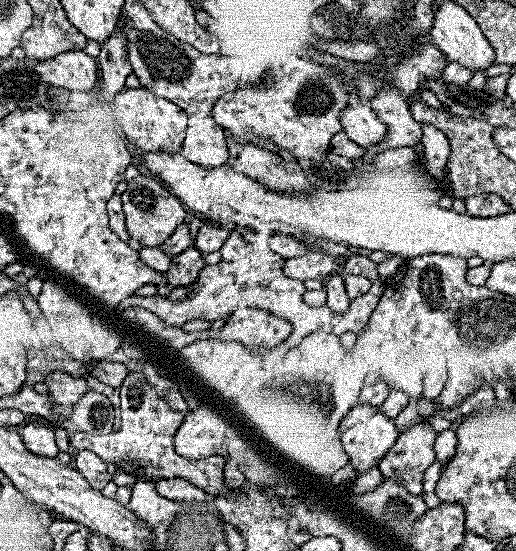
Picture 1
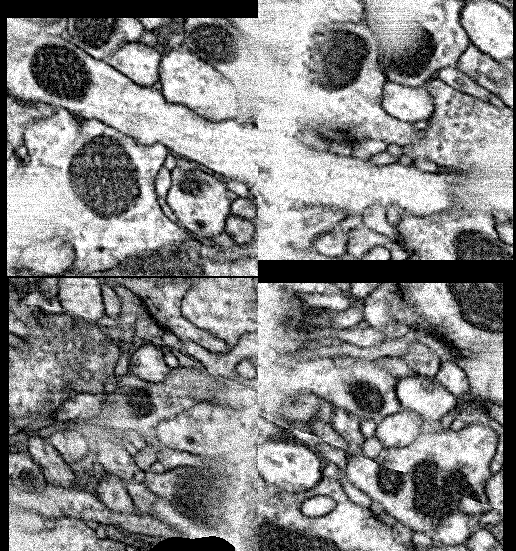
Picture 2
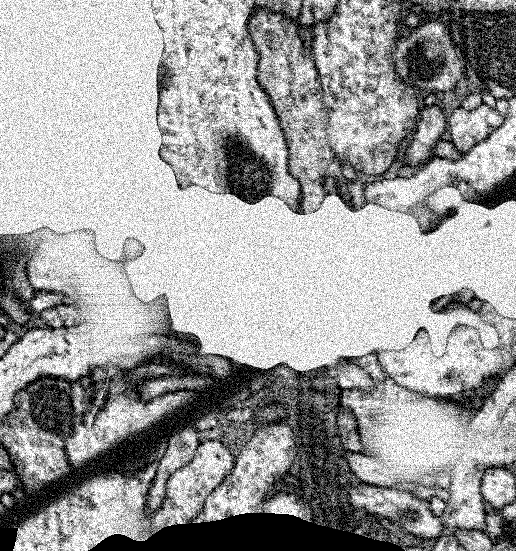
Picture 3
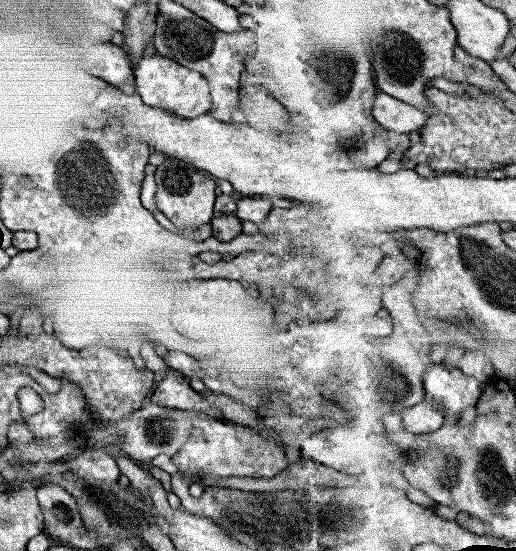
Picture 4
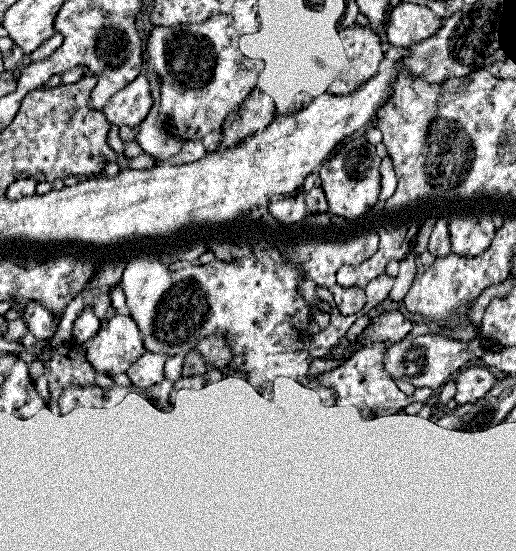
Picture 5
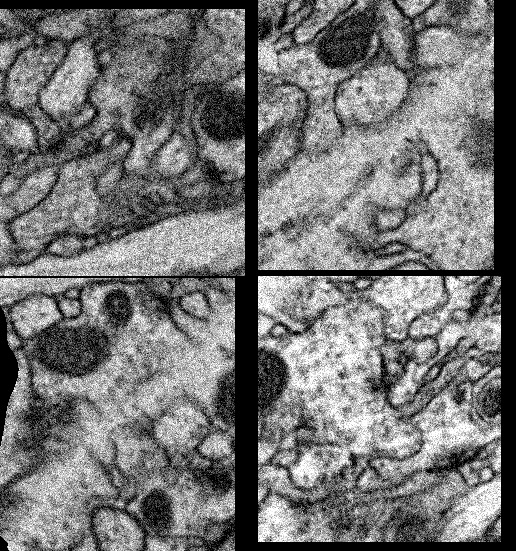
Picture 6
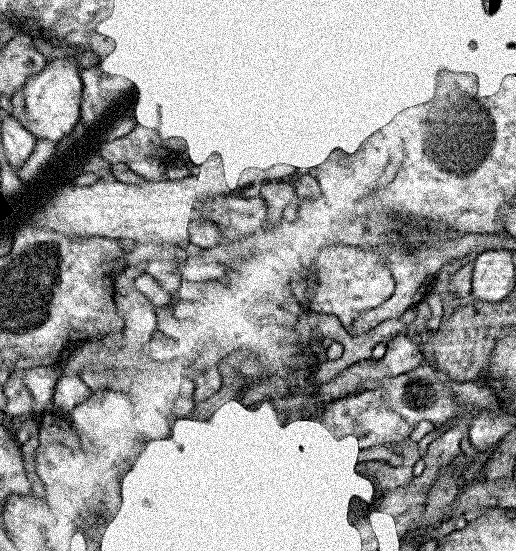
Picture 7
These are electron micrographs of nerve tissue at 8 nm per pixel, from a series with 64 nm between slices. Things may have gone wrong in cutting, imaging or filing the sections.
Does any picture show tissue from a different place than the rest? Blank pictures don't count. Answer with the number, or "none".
3

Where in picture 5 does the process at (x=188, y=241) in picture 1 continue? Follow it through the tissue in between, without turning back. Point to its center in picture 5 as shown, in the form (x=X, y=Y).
(x=317, y=202)

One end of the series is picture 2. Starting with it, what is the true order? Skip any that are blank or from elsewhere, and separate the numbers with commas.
2, 7, 4, 5, 6, 1

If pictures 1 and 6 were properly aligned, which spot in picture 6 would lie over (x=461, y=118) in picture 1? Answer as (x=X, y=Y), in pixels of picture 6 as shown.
(x=80, y=158)

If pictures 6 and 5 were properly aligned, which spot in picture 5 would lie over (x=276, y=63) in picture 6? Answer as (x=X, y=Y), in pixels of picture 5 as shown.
(x=254, y=26)

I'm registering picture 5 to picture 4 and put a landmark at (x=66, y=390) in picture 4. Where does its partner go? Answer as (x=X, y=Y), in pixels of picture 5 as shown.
(x=493, y=300)

